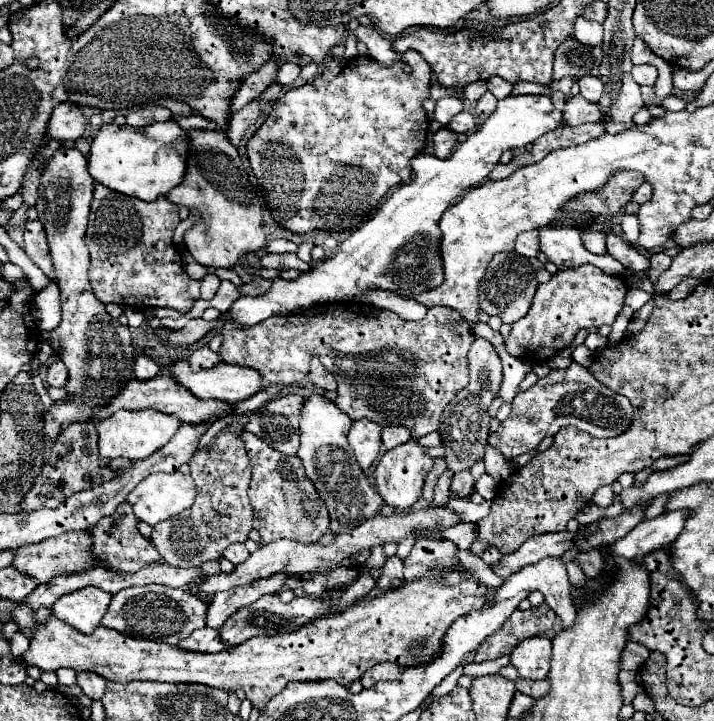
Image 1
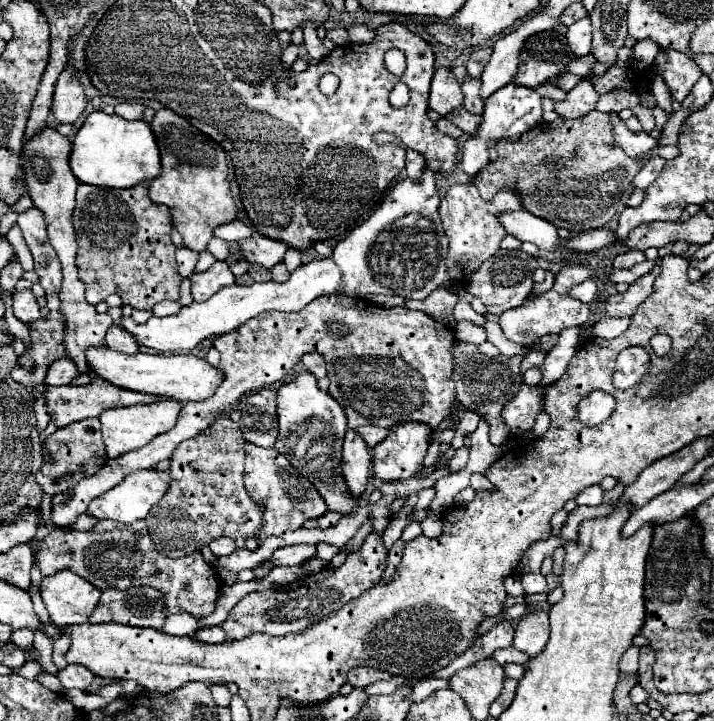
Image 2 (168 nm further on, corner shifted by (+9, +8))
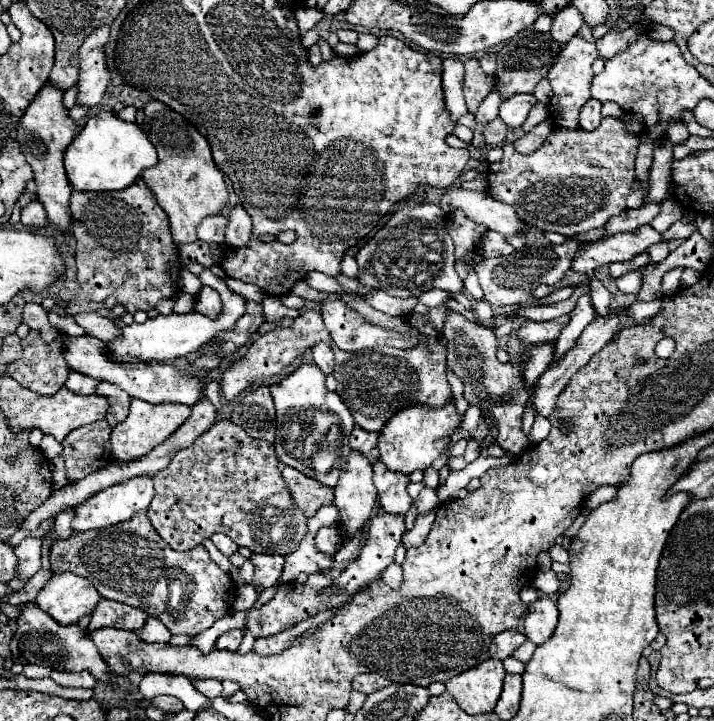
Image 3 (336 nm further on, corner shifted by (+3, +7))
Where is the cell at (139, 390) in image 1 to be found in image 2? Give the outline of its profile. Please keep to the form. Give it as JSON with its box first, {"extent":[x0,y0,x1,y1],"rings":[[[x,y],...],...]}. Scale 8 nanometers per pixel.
{"extent":[44,377,162,427],"rings":[[[94,377],[94,381],[90,385],[86,385],[86,387],[76,387],[76,385],[46,387],[44,401],[46,401],[46,411],[54,419],[56,427],[66,427],[66,425],[70,425],[74,421],[82,421],[82,419],[88,419],[88,417],[100,417],[100,413],[104,409],[110,409],[110,407],[128,407],[128,405],[136,405],[136,403],[162,401],[162,397],[142,395],[142,393],[136,393],[136,391],[120,389],[120,387],[100,379],[100,377]]]}

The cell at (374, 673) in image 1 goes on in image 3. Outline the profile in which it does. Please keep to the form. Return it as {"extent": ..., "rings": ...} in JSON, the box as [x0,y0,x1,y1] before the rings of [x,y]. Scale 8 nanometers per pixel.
{"extent":[352,674,392,694],"rings":[[[358,674],[354,680],[352,680],[352,688],[358,690],[358,692],[366,692],[366,694],[372,694],[380,688],[386,688],[390,686],[392,682],[380,674]]]}

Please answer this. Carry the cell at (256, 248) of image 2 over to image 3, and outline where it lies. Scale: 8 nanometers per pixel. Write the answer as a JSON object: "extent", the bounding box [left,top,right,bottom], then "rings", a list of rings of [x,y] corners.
{"extent":[226,206,252,248],"rings":[[[242,206],[234,208],[232,214],[228,216],[228,220],[230,220],[230,224],[226,230],[226,244],[234,246],[234,248],[248,246],[252,224],[250,224],[250,216],[246,214],[246,210]]]}

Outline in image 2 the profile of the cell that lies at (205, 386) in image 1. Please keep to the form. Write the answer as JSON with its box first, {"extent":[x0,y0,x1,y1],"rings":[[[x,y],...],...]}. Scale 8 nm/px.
{"extent":[86,345,222,403],"rings":[[[104,345],[102,349],[86,349],[86,363],[90,365],[92,373],[106,379],[108,383],[114,383],[116,387],[174,399],[178,403],[208,399],[222,383],[220,369],[208,365],[206,359],[194,355],[156,355],[144,351],[138,351],[136,355],[126,355]]]}

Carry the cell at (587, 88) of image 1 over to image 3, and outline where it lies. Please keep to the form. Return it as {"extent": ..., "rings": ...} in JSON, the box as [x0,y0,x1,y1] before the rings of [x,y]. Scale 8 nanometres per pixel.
{"extent":[580,98,602,130],"rings":[[[590,98],[582,108],[580,108],[580,128],[584,130],[594,130],[600,120],[602,120],[602,114],[600,114],[600,108],[602,104],[594,98]]]}

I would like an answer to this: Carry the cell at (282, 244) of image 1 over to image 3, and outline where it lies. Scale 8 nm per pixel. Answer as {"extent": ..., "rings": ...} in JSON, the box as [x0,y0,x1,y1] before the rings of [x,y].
{"extent":[198,214,228,242],"rings":[[[218,214],[212,218],[204,218],[204,222],[198,226],[198,238],[204,242],[224,242],[224,232],[228,226],[228,218]]]}

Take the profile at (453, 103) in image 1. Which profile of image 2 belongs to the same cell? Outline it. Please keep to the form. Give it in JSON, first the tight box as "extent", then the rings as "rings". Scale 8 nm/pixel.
{"extent":[430,67,462,117],"rings":[[[438,67],[432,79],[430,109],[434,109],[440,117],[446,117],[460,105],[462,105],[462,91],[460,91],[460,83],[456,81],[452,69]]]}

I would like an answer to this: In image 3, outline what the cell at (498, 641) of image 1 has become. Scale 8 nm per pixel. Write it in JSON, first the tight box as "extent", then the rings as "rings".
{"extent":[490,630,526,660],"rings":[[[506,630],[506,632],[500,632],[496,634],[496,638],[492,638],[492,644],[490,644],[490,658],[496,658],[496,660],[504,660],[508,656],[512,656],[512,652],[526,642],[526,636],[518,630]]]}

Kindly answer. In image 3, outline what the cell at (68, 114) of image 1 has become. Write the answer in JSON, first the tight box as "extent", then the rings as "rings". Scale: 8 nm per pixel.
{"extent":[78,26,110,108],"rings":[[[98,26],[78,50],[78,106],[94,108],[106,92],[106,86],[110,82],[110,72],[104,58],[104,44],[108,40],[108,32],[108,26]]]}

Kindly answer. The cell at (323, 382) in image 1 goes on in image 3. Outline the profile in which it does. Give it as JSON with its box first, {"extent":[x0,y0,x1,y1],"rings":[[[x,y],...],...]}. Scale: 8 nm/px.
{"extent":[312,344,334,374],"rings":[[[316,344],[316,346],[312,348],[312,358],[314,358],[314,364],[316,364],[324,374],[330,374],[330,372],[332,372],[334,354],[332,354],[330,346],[326,346],[326,344]]]}

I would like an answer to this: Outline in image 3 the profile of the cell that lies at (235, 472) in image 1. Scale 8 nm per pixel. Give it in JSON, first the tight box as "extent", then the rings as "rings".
{"extent":[148,420,306,556],"rings":[[[218,420],[218,422],[214,422],[214,424],[210,426],[208,432],[204,432],[200,438],[196,438],[196,442],[194,442],[192,446],[188,446],[188,448],[176,452],[174,458],[172,458],[172,462],[170,462],[164,470],[160,470],[158,474],[152,476],[152,480],[154,480],[154,490],[156,490],[156,498],[152,500],[152,506],[148,508],[148,518],[150,518],[152,526],[158,530],[160,538],[162,538],[172,550],[176,550],[176,552],[192,550],[194,546],[202,544],[202,542],[204,542],[206,538],[210,538],[212,534],[222,532],[222,534],[230,536],[238,546],[248,546],[248,548],[250,548],[252,552],[256,552],[256,554],[260,552],[260,554],[282,554],[282,556],[286,556],[286,554],[294,552],[294,550],[298,548],[300,540],[304,538],[304,534],[306,534],[306,518],[304,518],[304,514],[300,514],[300,510],[294,510],[292,498],[290,498],[290,494],[288,494],[286,482],[280,478],[280,472],[278,472],[276,462],[278,462],[278,458],[276,458],[276,452],[274,452],[274,446],[272,446],[272,444],[268,444],[268,442],[264,442],[264,440],[252,438],[250,434],[246,434],[246,430],[244,430],[242,426],[238,426],[238,424],[230,422],[230,420]]]}

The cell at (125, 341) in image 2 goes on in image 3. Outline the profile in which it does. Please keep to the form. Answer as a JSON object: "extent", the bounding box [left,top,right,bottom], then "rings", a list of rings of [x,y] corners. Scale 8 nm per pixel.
{"extent":[74,312,122,342],"rings":[[[82,312],[82,314],[76,314],[74,320],[78,326],[82,326],[86,330],[88,336],[94,336],[98,340],[112,342],[122,336],[122,328],[98,312]]]}

